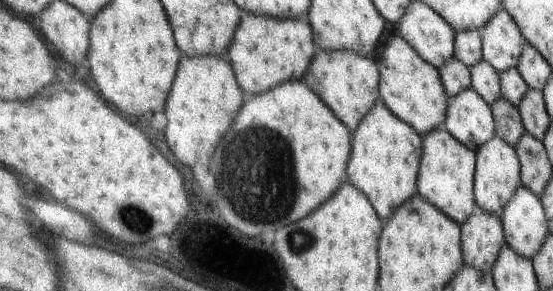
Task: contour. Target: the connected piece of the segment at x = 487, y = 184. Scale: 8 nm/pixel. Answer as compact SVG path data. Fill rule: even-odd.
M496 135L476 153L475 198L478 208L500 216L510 200L516 195L517 190L523 185L521 161L517 149L504 138Z

